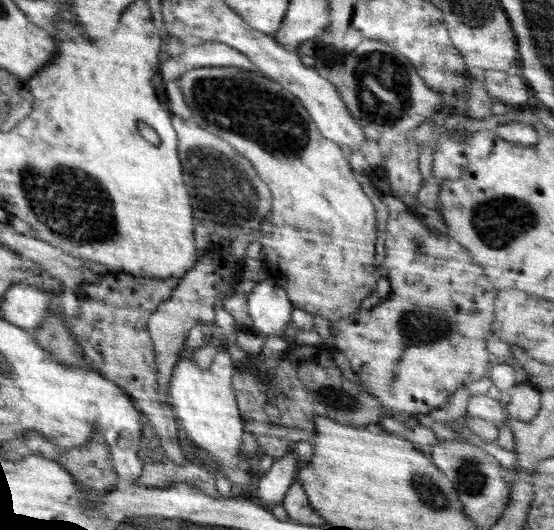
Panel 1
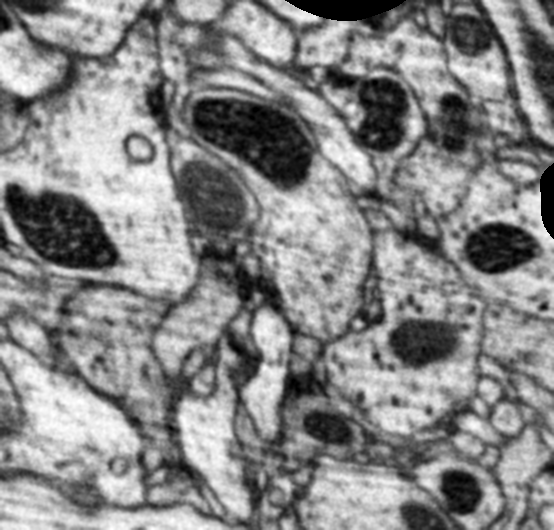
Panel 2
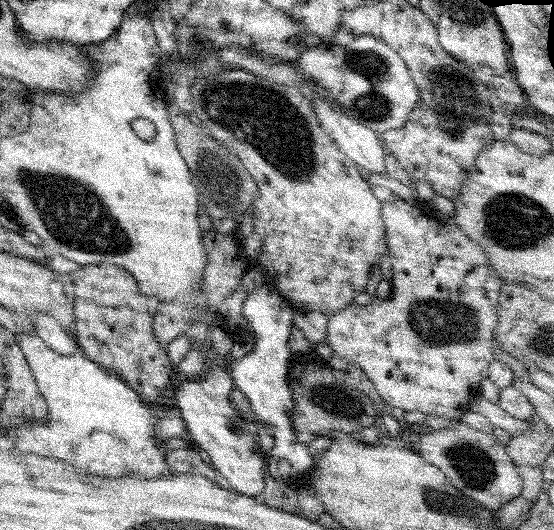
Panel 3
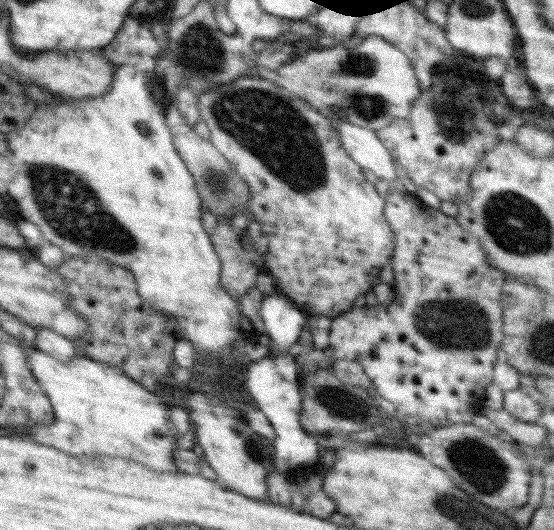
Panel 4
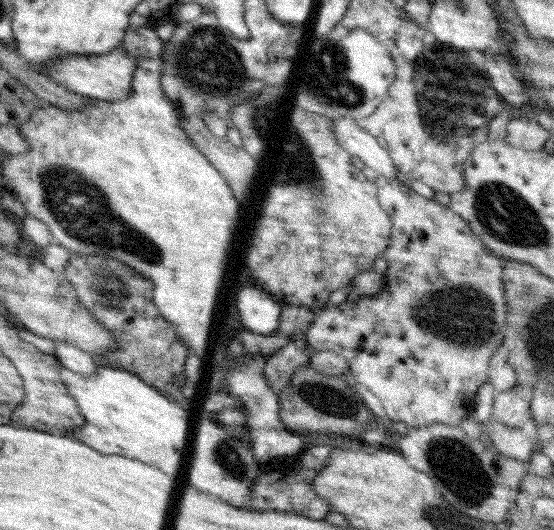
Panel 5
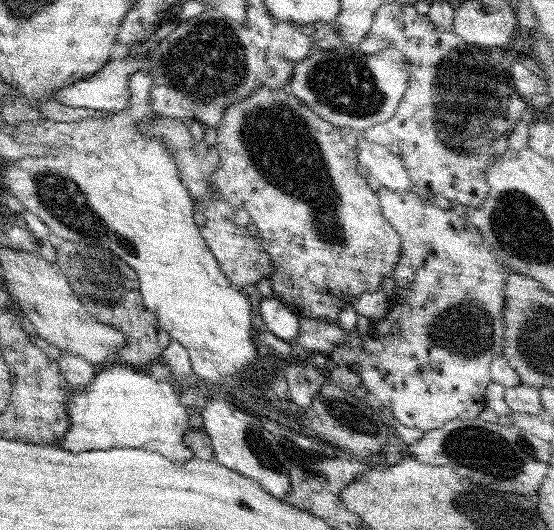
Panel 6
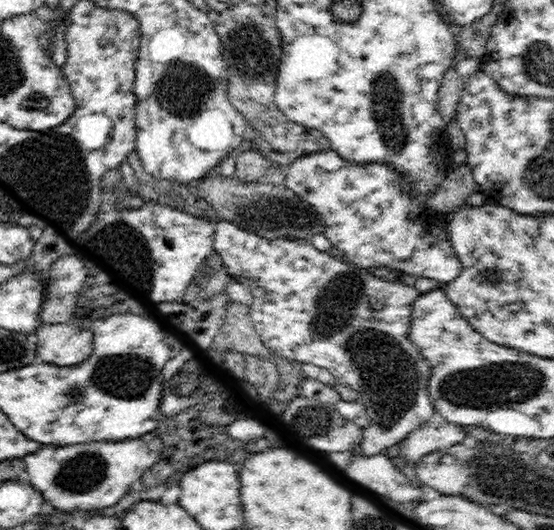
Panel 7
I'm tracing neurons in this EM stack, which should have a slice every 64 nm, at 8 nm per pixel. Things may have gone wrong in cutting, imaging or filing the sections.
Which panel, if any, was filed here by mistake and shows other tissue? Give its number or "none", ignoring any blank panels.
7

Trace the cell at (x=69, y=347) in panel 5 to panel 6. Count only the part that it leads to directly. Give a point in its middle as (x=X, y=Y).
(x=77, y=370)

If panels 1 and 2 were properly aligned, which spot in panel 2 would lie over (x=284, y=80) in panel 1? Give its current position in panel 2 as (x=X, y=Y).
(x=289, y=103)

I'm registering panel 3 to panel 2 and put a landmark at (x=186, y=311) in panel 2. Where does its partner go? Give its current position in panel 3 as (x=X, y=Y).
(x=177, y=295)

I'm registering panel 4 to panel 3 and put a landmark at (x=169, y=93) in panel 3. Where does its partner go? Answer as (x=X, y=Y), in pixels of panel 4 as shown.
(x=171, y=95)

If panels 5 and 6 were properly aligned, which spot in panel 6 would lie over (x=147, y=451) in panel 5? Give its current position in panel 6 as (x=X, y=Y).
(x=124, y=435)

